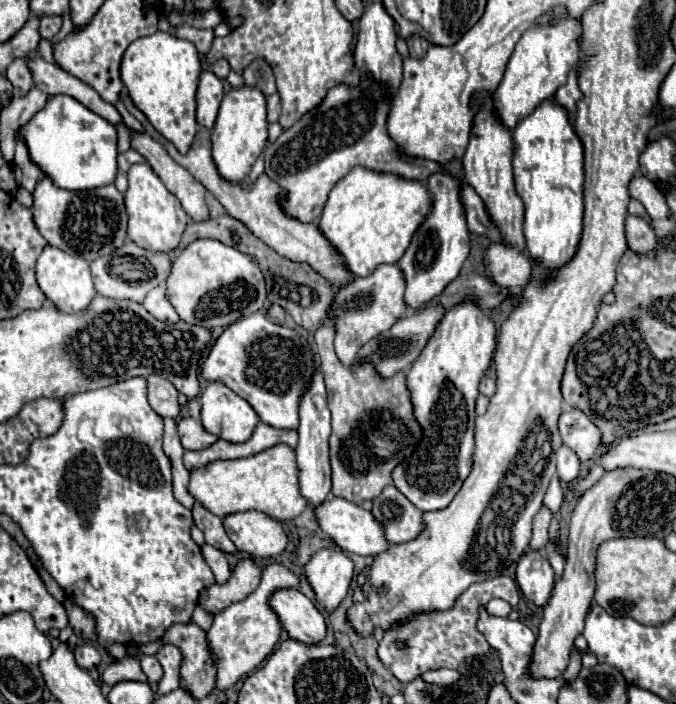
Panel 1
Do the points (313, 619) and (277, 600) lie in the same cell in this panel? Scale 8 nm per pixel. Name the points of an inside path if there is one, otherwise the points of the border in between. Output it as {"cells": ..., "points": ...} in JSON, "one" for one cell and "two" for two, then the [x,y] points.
{"cells":"one","points":[[288,611]]}

